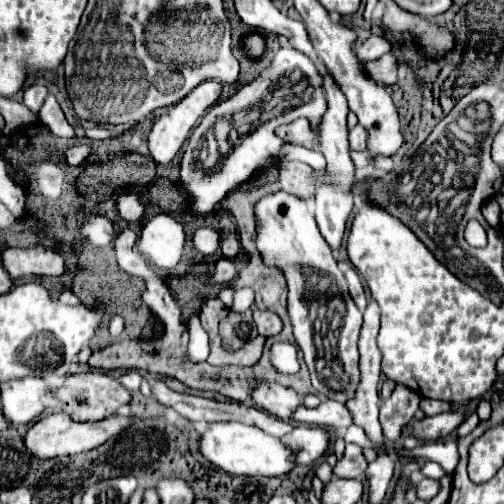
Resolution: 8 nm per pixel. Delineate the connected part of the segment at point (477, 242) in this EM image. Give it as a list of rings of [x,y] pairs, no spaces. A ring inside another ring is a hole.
[[[470,220],[466,224],[464,238],[470,246],[476,246],[476,248],[484,248],[486,246],[486,232],[476,220]]]

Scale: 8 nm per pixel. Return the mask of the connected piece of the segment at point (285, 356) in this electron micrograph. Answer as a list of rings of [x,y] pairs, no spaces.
[[[274,342],[272,350],[270,350],[270,360],[272,360],[274,368],[282,374],[296,374],[300,368],[296,346],[292,346],[288,342]]]

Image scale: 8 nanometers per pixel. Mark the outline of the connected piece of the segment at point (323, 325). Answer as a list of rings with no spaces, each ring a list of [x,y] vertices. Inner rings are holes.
[[[288,192],[266,194],[254,212],[258,220],[258,250],[268,266],[278,266],[288,282],[288,312],[294,326],[294,336],[304,352],[312,386],[318,394],[348,402],[342,398],[342,382],[352,380],[360,384],[358,368],[358,336],[362,328],[362,312],[348,294],[344,274],[332,256],[330,246],[318,232],[314,214],[302,198]]]

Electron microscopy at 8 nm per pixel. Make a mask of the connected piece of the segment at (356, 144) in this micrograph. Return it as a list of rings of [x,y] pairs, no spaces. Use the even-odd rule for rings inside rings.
[[[356,124],[356,126],[350,130],[348,142],[350,142],[350,148],[352,148],[352,150],[366,150],[366,130],[364,130],[360,124]]]

